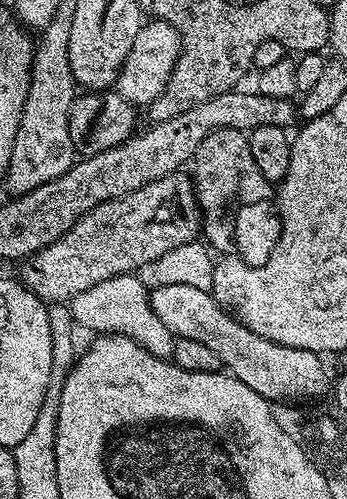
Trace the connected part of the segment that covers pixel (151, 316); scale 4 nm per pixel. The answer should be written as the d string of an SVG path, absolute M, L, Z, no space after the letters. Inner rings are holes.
M136 273L117 274L114 278L87 288L87 292L79 292L68 303L73 318L82 331L94 330L92 333L97 336L122 334L124 338L147 343L151 356L172 359L177 338L155 316L155 312L147 304L147 287L137 278L140 277Z

